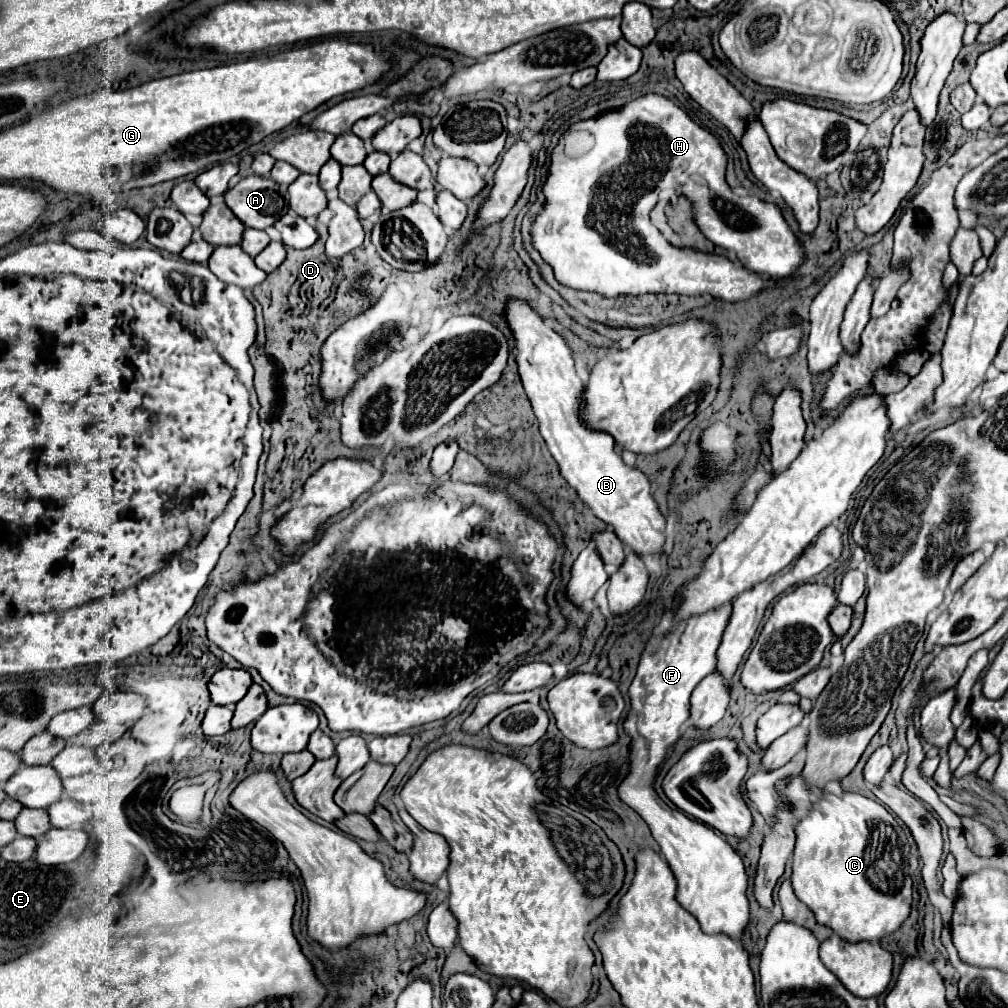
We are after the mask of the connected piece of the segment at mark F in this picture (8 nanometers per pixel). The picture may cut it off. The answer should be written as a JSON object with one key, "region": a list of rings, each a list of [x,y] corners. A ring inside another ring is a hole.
{"region":[[[674,598],[664,608],[662,620],[654,628],[658,634],[652,634],[640,658],[636,678],[630,684],[632,710],[624,722],[626,732],[632,736],[630,776],[626,776],[618,792],[622,800],[648,822],[650,830],[654,830],[652,834],[678,880],[678,902],[698,918],[706,934],[726,934],[740,940],[750,922],[750,906],[746,896],[748,874],[740,856],[714,830],[688,818],[676,808],[666,806],[666,802],[660,800],[652,788],[658,764],[664,760],[666,750],[680,738],[680,726],[690,716],[690,694],[694,686],[714,670],[718,640],[722,640],[732,608],[730,602],[702,616],[676,620],[680,604],[682,598]]]}

